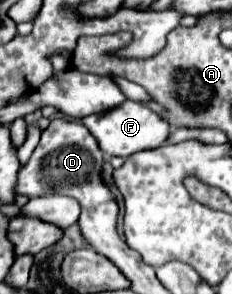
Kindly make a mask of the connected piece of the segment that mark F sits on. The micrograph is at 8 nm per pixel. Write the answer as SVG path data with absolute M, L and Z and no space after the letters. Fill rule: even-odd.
M129 99L123 101L121 105L117 105L115 109L87 115L81 119L81 123L91 131L91 135L97 139L97 143L105 155L111 155L111 157L117 155L123 159L129 157L131 153L137 153L143 149L155 149L155 147L163 145L167 139L167 133L169 133L169 125L161 115L157 115L143 103L129 101Z

